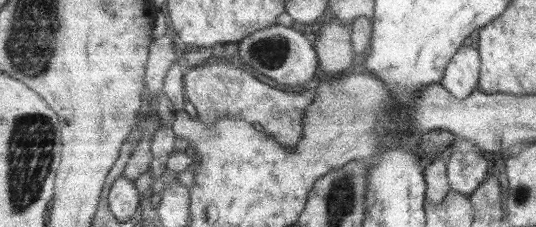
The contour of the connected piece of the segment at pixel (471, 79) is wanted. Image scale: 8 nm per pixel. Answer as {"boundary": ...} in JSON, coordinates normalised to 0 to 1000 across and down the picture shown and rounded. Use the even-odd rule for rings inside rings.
{"boundary":[[[866,194],[832,291],[832,330],[825,374],[858,436],[869,436],[882,405],[894,396],[899,313],[899,247],[896,220]]]}

